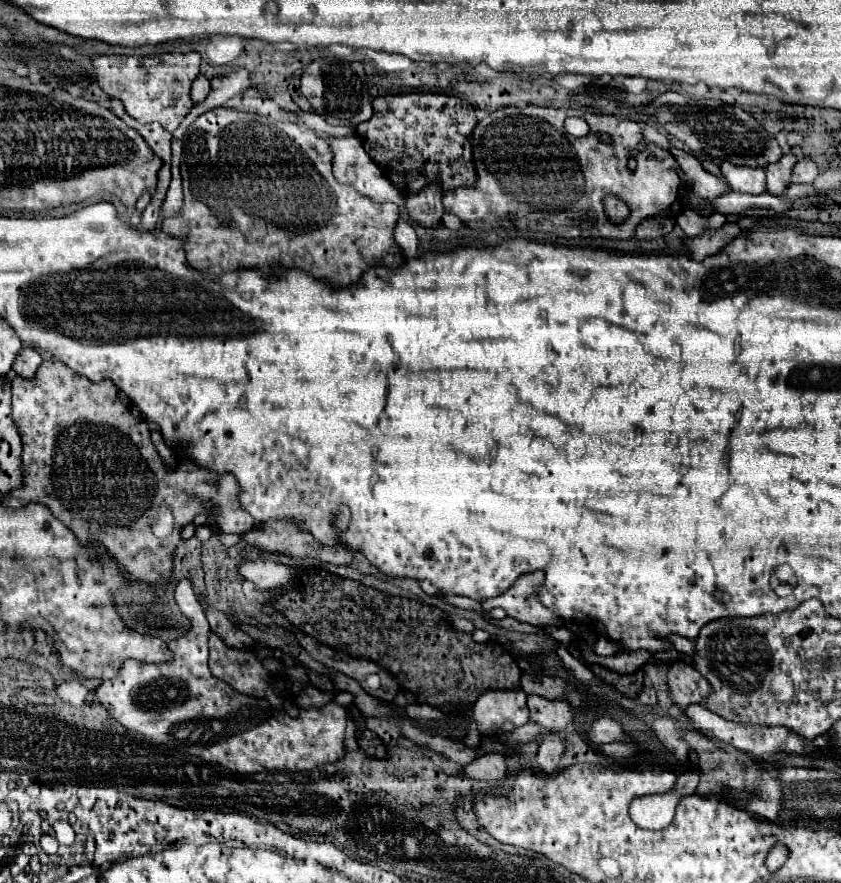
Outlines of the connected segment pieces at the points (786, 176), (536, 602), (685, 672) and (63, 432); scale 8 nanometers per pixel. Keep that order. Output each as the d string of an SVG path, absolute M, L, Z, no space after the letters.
M787 153L777 163L771 163L767 171L767 191L773 195L783 195L791 183L791 169L795 165L795 155Z
M541 571L525 573L501 595L481 601L481 607L485 611L493 607L503 607L507 611L507 617L513 617L523 623L539 625L539 627L561 625L561 619L553 617L553 611L547 609L539 599L543 581L545 581L545 575Z
M675 661L669 665L667 689L673 703L681 709L687 709L693 703L703 703L713 693L709 681L695 667L683 661Z
M45 359L33 379L15 377L11 381L11 391L13 419L23 439L23 485L9 495L21 503L35 501L47 505L79 541L101 541L135 579L161 589L173 583L173 551L179 545L179 533L195 519L195 515L205 511L205 501L215 503L217 508L211 512L225 533L241 535L255 525L255 519L237 505L239 483L231 473L223 473L213 481L213 473L195 465L187 455L179 455L179 465L173 469L165 465L149 439L145 417L109 379L93 383L91 379L73 373L61 361Z

